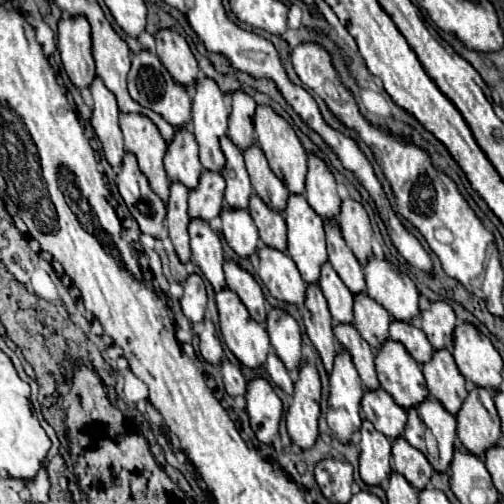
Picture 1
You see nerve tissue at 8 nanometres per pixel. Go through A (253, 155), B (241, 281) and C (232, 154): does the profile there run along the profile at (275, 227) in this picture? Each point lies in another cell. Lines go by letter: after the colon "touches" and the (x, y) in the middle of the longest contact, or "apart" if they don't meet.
A: touches (267, 204)
B: apart
C: touches (249, 201)

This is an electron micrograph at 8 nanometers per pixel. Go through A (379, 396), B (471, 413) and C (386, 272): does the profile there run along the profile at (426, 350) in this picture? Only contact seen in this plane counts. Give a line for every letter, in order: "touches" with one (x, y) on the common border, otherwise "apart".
A: apart
B: apart
C: touches (404, 322)

